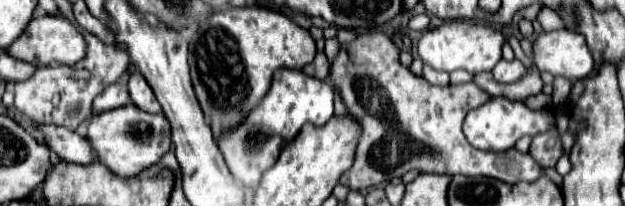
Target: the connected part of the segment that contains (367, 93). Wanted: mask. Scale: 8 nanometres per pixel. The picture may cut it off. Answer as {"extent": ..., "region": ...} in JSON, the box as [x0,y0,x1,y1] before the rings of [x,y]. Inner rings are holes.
{"extent":[329,32,543,190],"region":[[[383,32],[361,34],[341,44],[331,62],[329,80],[339,90],[347,112],[359,122],[361,136],[355,150],[353,166],[343,172],[341,184],[351,190],[363,190],[403,176],[409,170],[433,174],[489,176],[507,184],[521,180],[535,182],[543,174],[537,162],[517,152],[485,152],[467,144],[461,124],[469,110],[483,106],[491,96],[473,82],[459,86],[431,86],[425,78],[417,78],[399,60],[399,48]]]}

